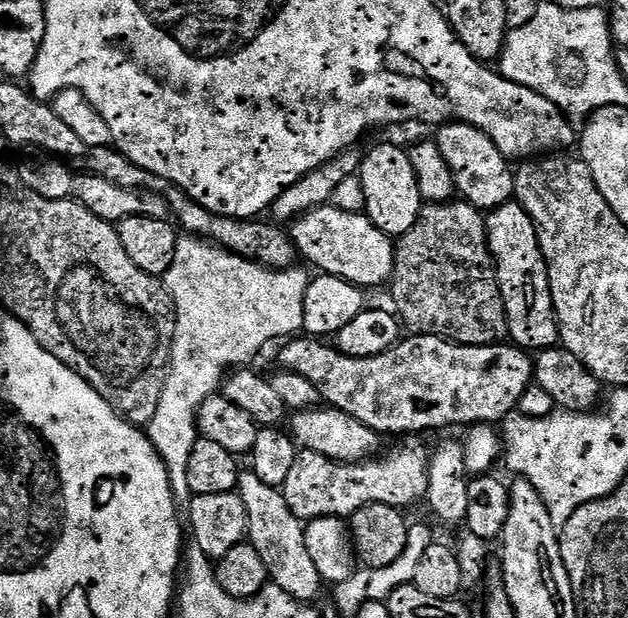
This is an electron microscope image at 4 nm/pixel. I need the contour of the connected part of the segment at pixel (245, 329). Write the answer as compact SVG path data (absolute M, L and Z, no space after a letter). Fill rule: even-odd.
M179 238L175 259L165 275L167 293L175 303L171 364L159 407L149 423L149 437L171 473L176 499L186 499L189 494L187 465L189 452L200 437L197 423L203 401L220 389L228 371L253 363L274 338L287 340L303 330L309 279L299 269L273 270L238 258L210 241Z

